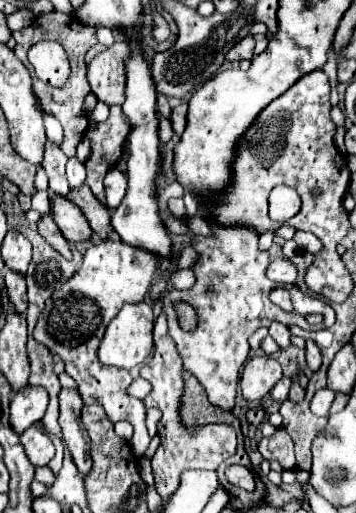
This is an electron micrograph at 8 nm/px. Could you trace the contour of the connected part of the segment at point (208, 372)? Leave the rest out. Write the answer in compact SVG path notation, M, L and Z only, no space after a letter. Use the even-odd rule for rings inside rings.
M211 225L211 229L215 235L209 239L193 237L193 247L199 253L197 265L193 267L197 283L189 291L167 293L161 303L169 319L169 333L177 343L177 351L181 351L183 367L199 377L213 405L219 405L221 409L233 409L239 371L249 355L247 339L255 329L269 327L271 321L279 321L283 325L299 325L307 331L327 329L335 323L335 311L327 301L309 297L295 285L285 285L285 289L291 293L293 313L287 313L281 307L273 305L267 295L275 287L275 283L265 277L269 253L259 251L257 233L253 233L253 229L217 229L217 225ZM177 299L183 299L197 311L195 331L183 331L177 325L177 315L173 311ZM309 313L321 313L325 321L321 325L309 325L305 321Z

